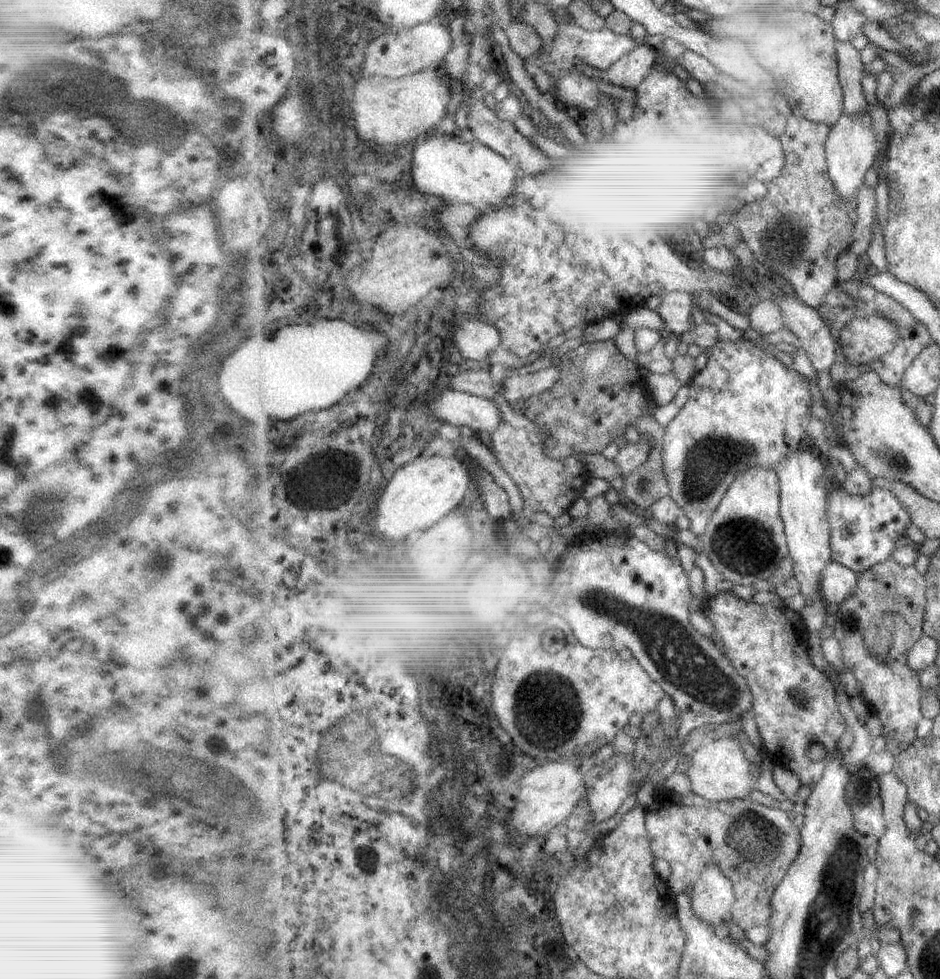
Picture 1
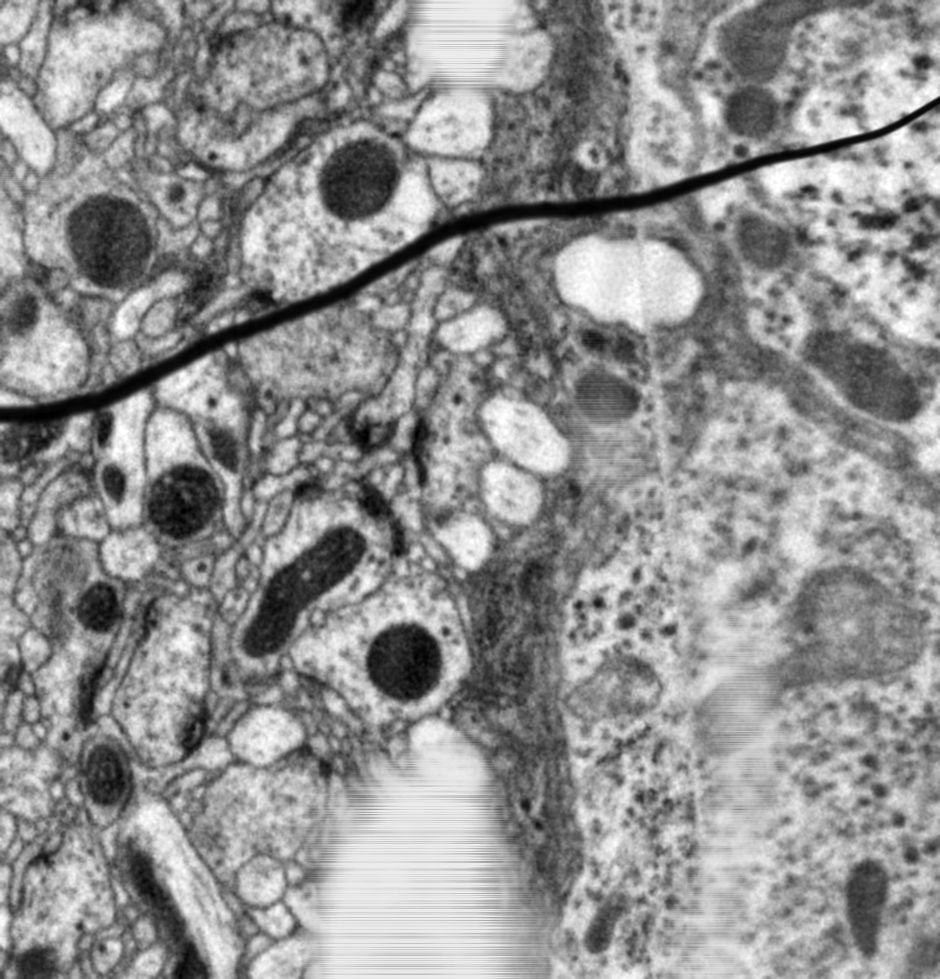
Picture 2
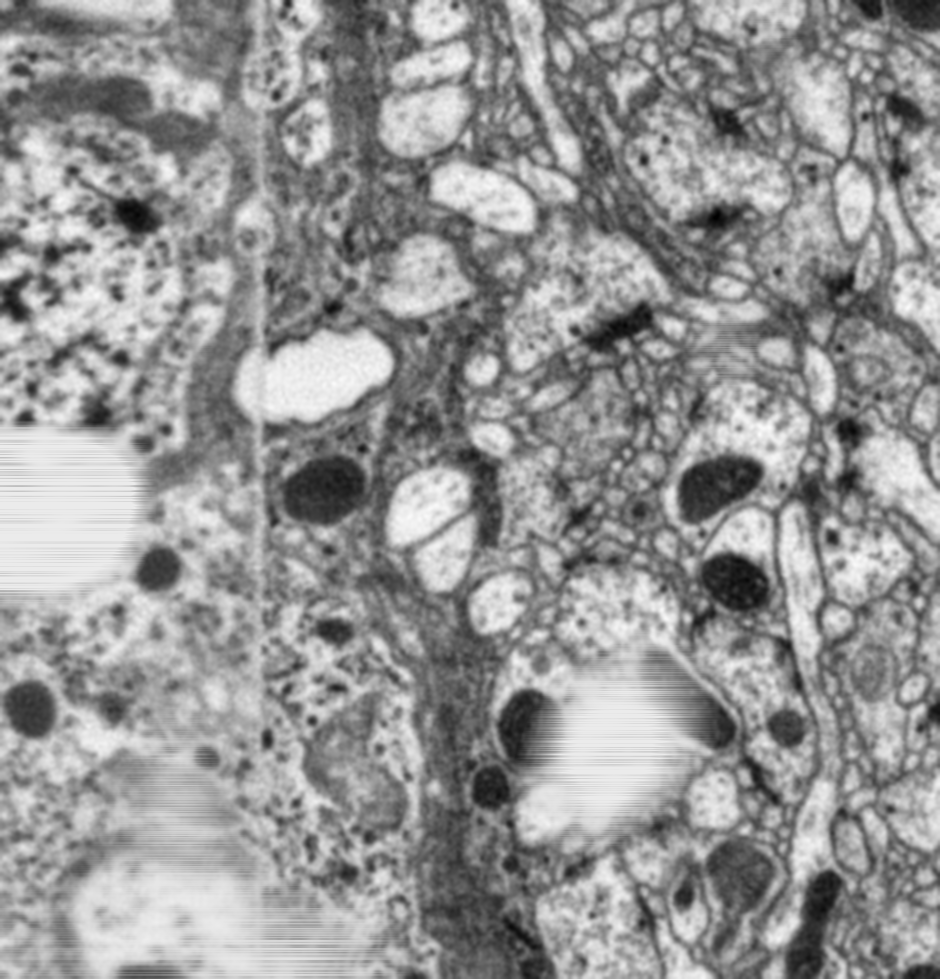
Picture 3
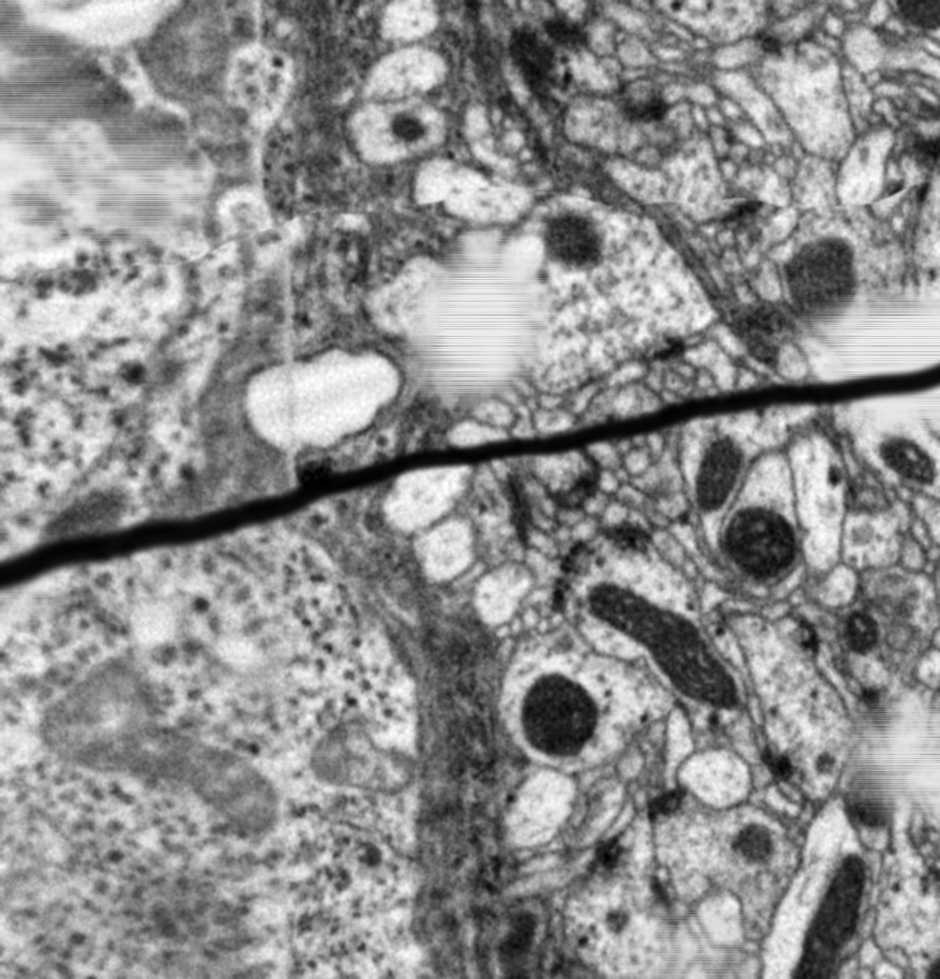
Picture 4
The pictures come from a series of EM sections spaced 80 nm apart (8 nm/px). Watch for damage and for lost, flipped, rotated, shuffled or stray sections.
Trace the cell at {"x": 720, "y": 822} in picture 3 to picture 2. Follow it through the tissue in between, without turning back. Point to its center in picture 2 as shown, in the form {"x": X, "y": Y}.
{"x": 262, "y": 736}

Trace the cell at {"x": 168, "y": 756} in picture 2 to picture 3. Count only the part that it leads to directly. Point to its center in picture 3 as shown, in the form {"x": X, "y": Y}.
{"x": 760, "y": 674}

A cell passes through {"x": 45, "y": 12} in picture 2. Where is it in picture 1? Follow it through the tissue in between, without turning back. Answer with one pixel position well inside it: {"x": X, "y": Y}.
{"x": 852, "y": 69}

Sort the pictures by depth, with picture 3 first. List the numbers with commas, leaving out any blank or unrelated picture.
3, 1, 4, 2

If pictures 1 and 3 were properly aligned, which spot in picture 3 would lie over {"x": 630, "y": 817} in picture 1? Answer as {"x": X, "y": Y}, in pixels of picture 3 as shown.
{"x": 612, "y": 843}

